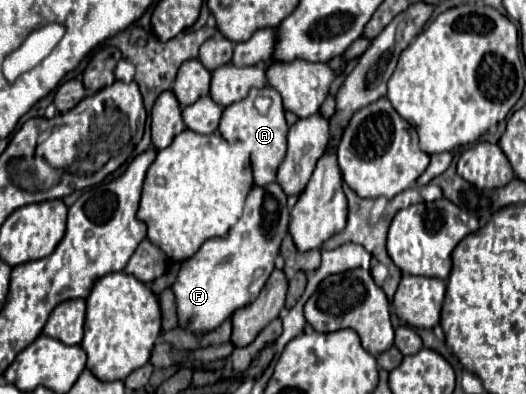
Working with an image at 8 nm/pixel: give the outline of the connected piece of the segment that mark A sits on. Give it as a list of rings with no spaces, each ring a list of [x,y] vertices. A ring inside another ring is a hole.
[[[272,87],[252,89],[252,93],[244,101],[228,105],[222,113],[218,131],[226,141],[238,143],[240,149],[248,153],[248,161],[252,161],[254,171],[254,185],[268,185],[276,181],[276,171],[286,157],[286,135],[288,135],[282,97],[280,93],[276,93],[276,89]],[[254,97],[257,97],[255,103]],[[254,105],[258,111],[254,109]]]

